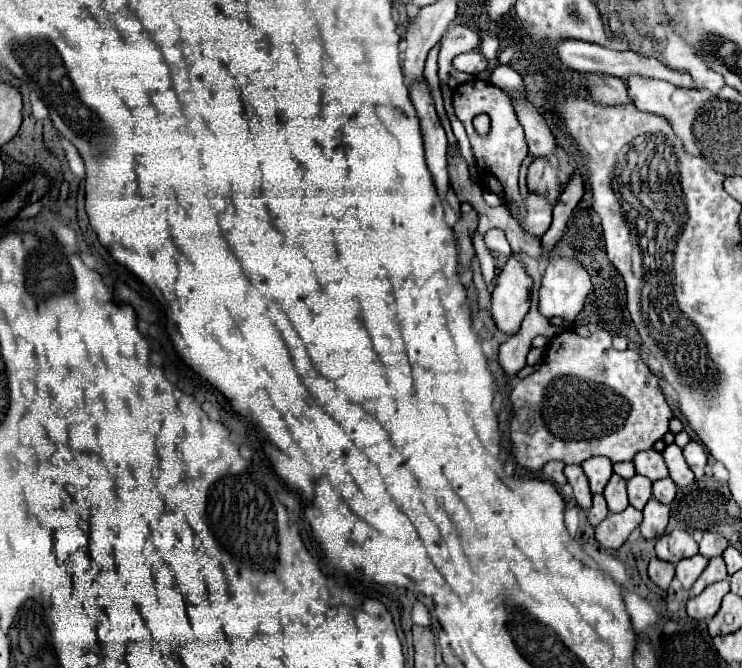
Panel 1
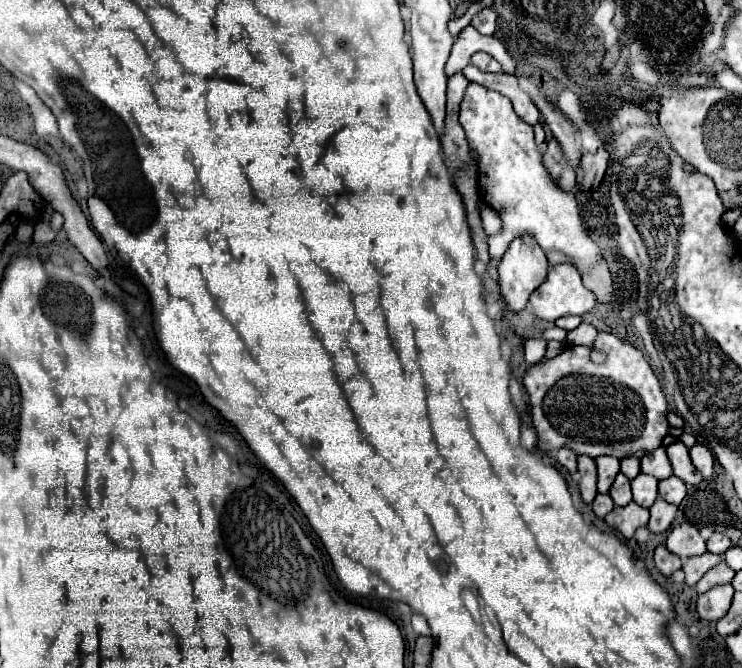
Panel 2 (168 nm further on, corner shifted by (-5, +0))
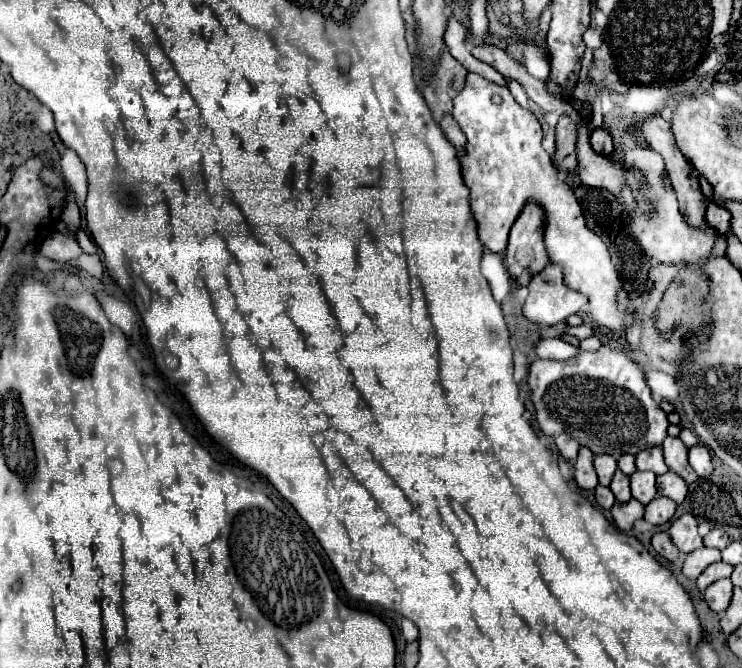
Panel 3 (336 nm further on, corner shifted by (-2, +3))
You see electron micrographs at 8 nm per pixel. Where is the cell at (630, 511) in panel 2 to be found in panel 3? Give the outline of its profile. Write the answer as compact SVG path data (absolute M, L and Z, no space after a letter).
M630 499L630 501L626 501L626 503L618 503L616 501L616 505L612 507L612 519L614 519L614 523L616 523L616 527L620 529L620 531L630 531L632 529L632 523L636 521L636 519L642 519L642 515L644 515L644 505L640 503L640 501L636 501L636 499Z

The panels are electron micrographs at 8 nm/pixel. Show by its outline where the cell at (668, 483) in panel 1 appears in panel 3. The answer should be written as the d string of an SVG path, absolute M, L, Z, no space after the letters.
M668 471L664 475L658 475L656 477L656 487L658 487L660 495L672 499L674 503L682 503L684 497L686 497L686 491L688 491L686 481L672 471Z

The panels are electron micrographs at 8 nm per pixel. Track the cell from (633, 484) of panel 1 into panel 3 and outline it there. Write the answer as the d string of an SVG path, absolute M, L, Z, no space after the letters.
M636 471L630 475L632 497L642 505L648 505L656 497L656 475L650 471Z

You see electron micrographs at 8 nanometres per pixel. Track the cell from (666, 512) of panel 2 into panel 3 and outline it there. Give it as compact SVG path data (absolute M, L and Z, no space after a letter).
M656 497L652 503L646 505L646 513L644 513L644 519L650 523L650 525L662 525L666 521L672 519L676 511L676 503L672 499L666 499L666 497Z

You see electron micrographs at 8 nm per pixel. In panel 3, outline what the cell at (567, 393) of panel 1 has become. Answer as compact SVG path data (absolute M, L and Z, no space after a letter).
M602 345L600 351L588 353L580 351L570 361L542 361L536 359L528 371L528 385L532 391L532 401L536 407L536 419L540 429L546 435L570 433L580 445L592 449L592 453L608 453L612 457L620 457L622 453L636 455L642 449L662 445L668 435L668 419L660 405L652 399L650 387L646 385L644 373L640 367L626 357L626 353L612 349L610 345Z

